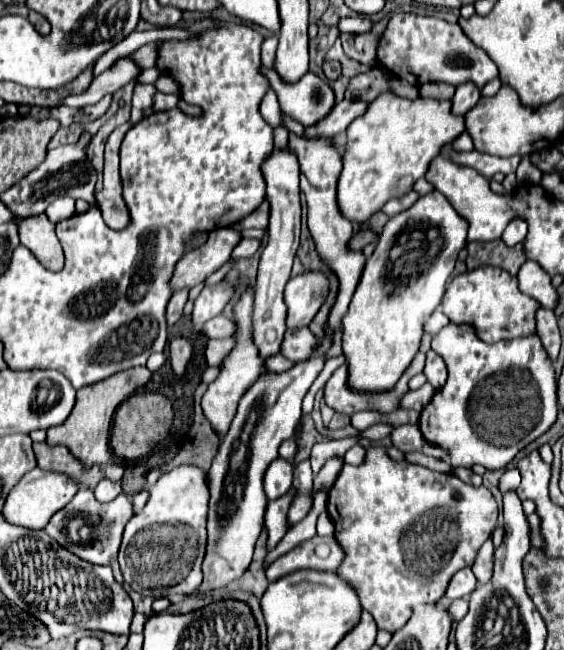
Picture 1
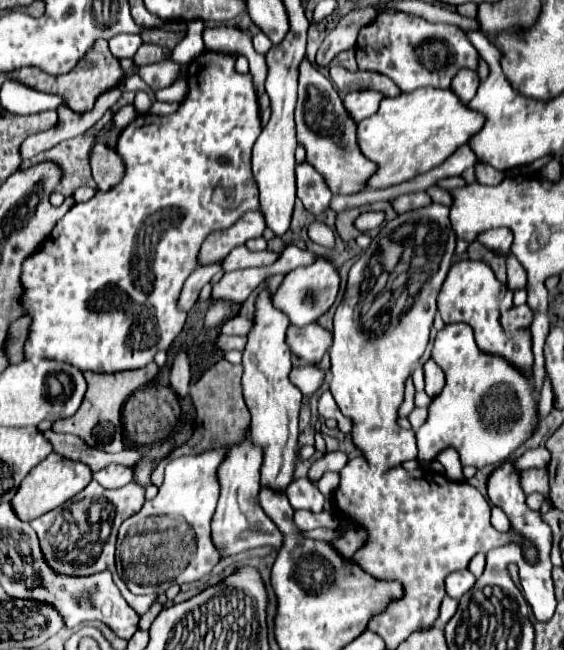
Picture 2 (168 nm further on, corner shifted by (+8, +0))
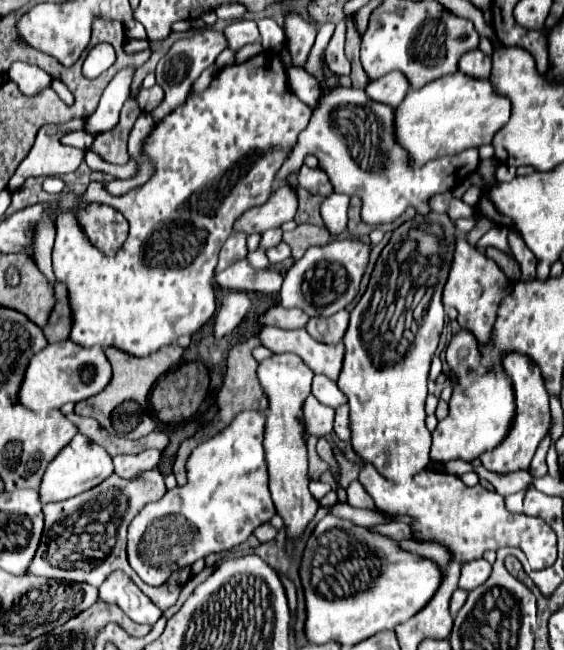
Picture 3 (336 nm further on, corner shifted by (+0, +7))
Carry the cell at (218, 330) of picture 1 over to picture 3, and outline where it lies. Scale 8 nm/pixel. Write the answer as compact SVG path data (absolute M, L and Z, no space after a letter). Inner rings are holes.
M272 307L270 311L266 311L266 315L260 319L264 325L274 325L274 327L284 327L284 329L300 329L306 327L308 323L308 315L304 315L304 311L300 309L284 309L284 307Z

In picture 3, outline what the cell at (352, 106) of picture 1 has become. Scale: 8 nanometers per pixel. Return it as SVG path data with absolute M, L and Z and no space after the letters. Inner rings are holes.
M390 71L382 79L370 81L366 87L366 93L370 99L374 99L378 103L398 107L402 103L404 95L408 93L408 89L410 89L410 83L408 83L408 79L404 79L404 73Z

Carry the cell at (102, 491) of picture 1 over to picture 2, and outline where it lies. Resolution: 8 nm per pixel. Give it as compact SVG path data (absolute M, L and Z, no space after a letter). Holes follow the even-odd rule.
M110 464L98 472L92 474L92 480L96 480L100 486L114 490L114 488L122 488L128 482L132 482L132 468L124 468L124 466L116 466Z

